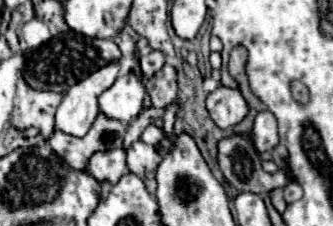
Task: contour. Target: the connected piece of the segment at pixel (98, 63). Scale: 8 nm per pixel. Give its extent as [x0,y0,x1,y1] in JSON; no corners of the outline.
[22,32,122,92]

